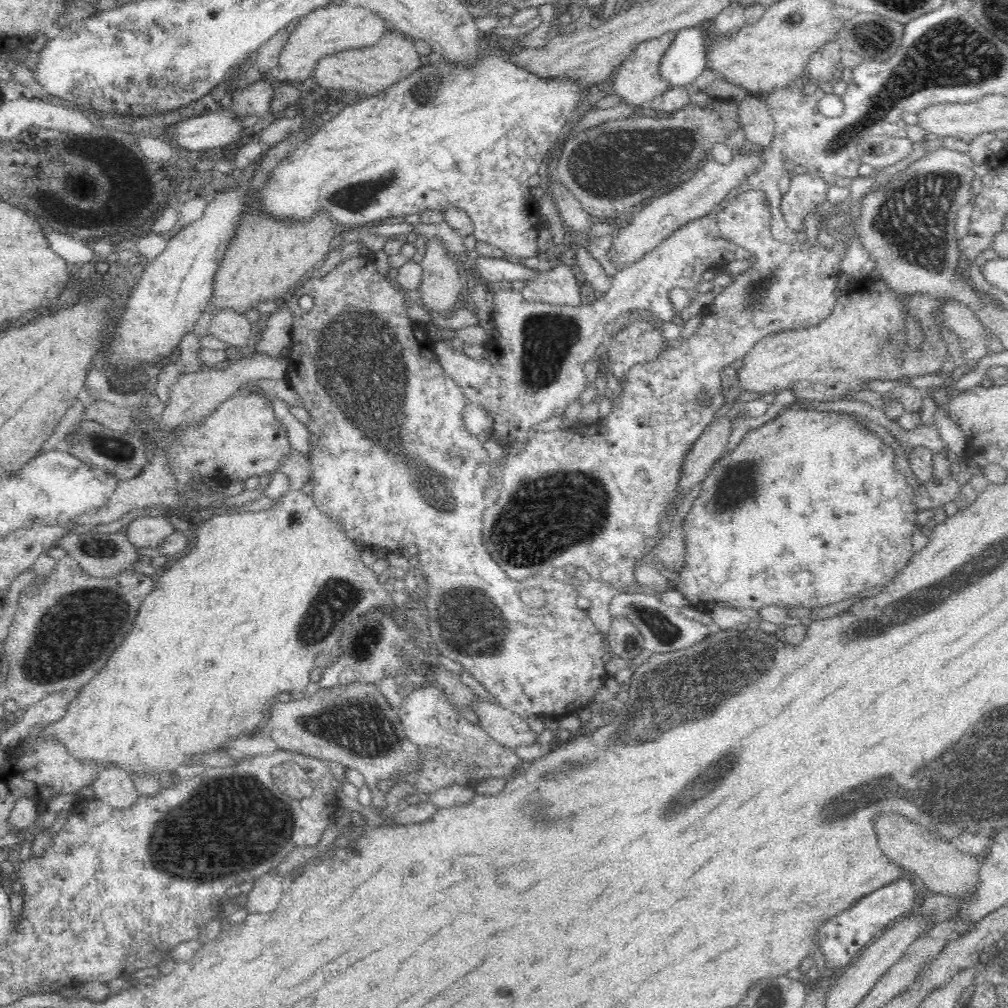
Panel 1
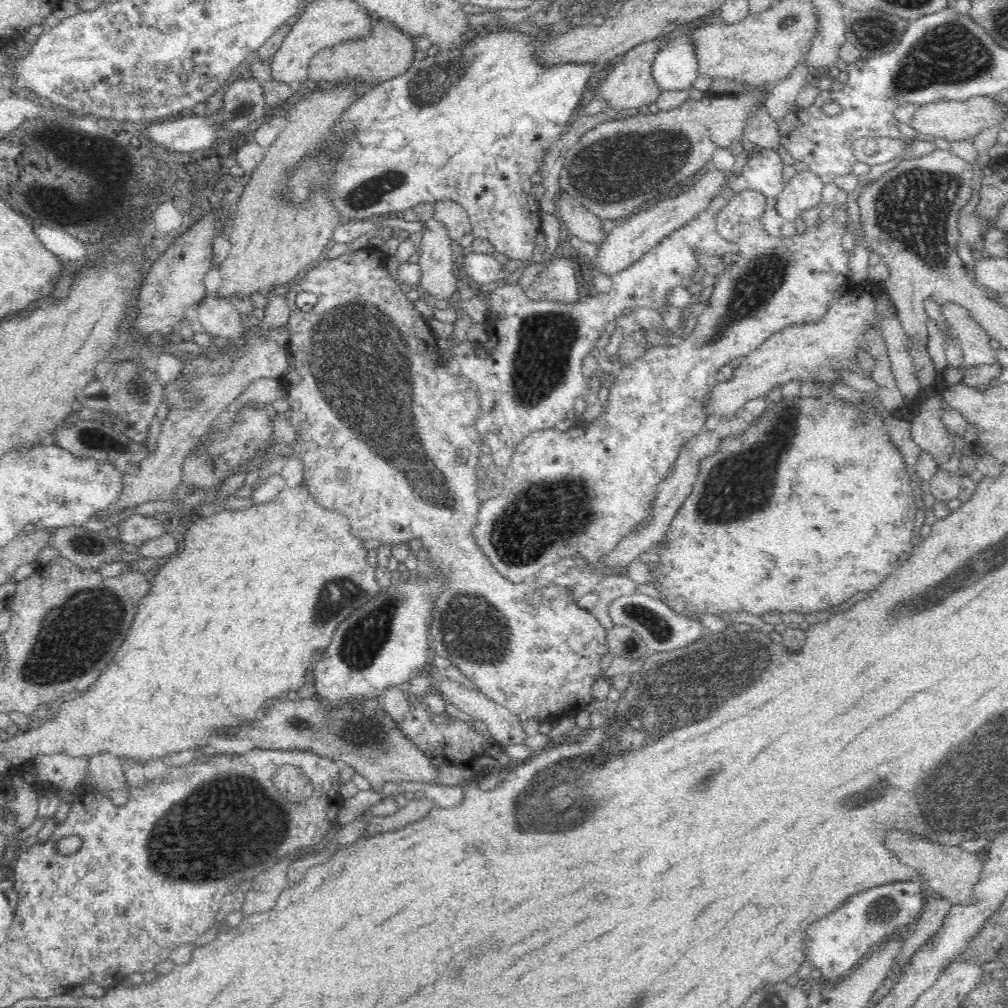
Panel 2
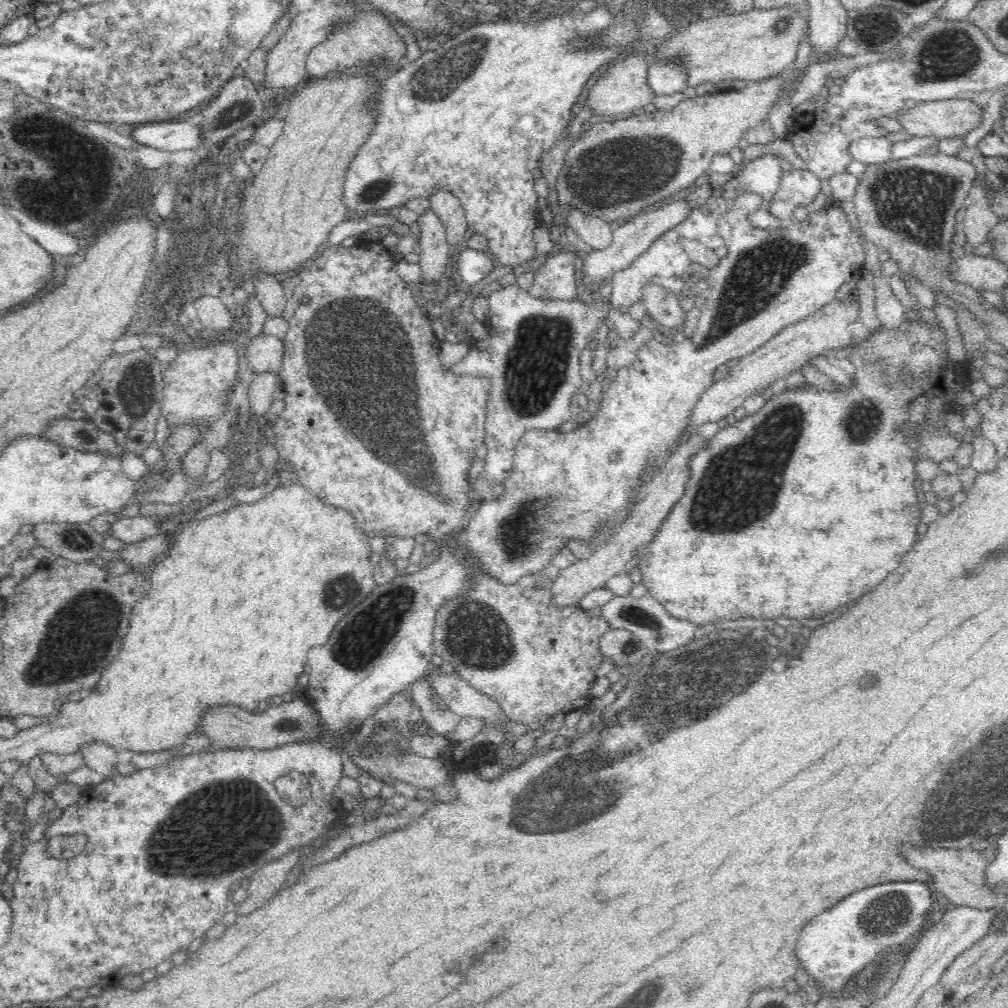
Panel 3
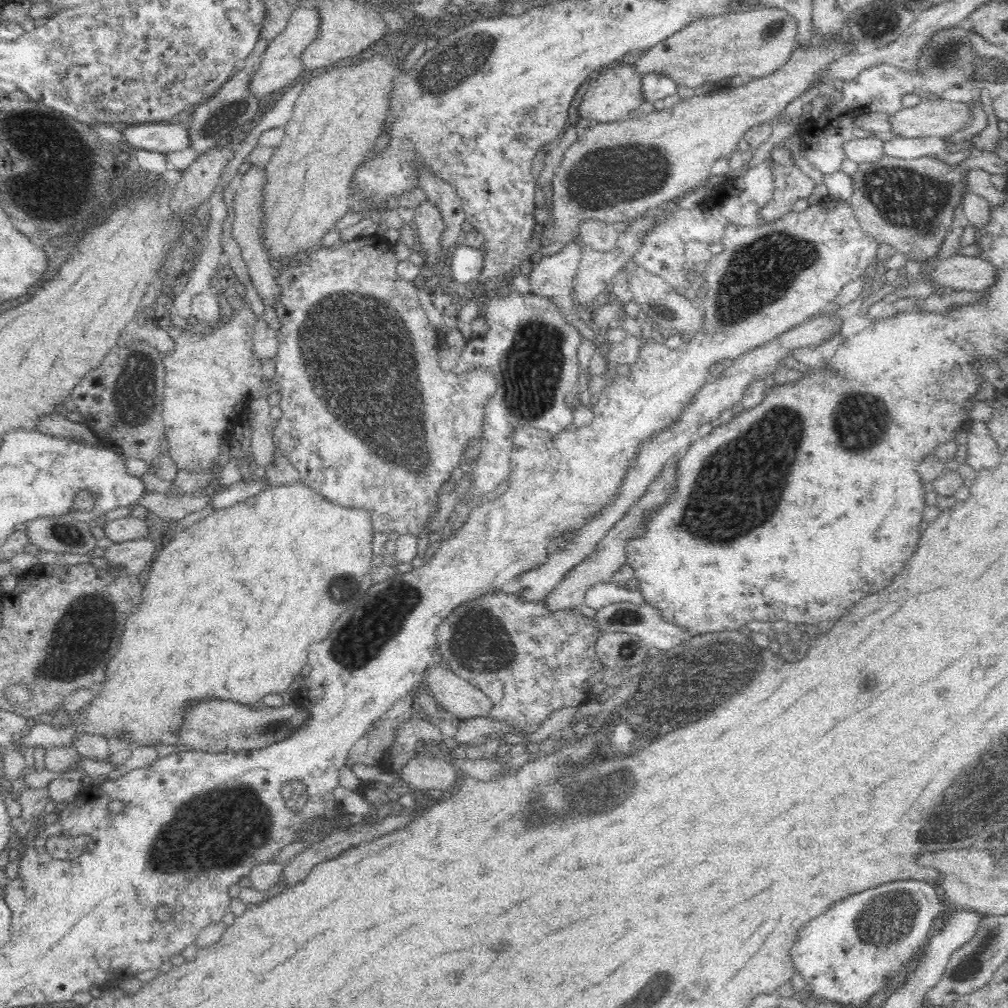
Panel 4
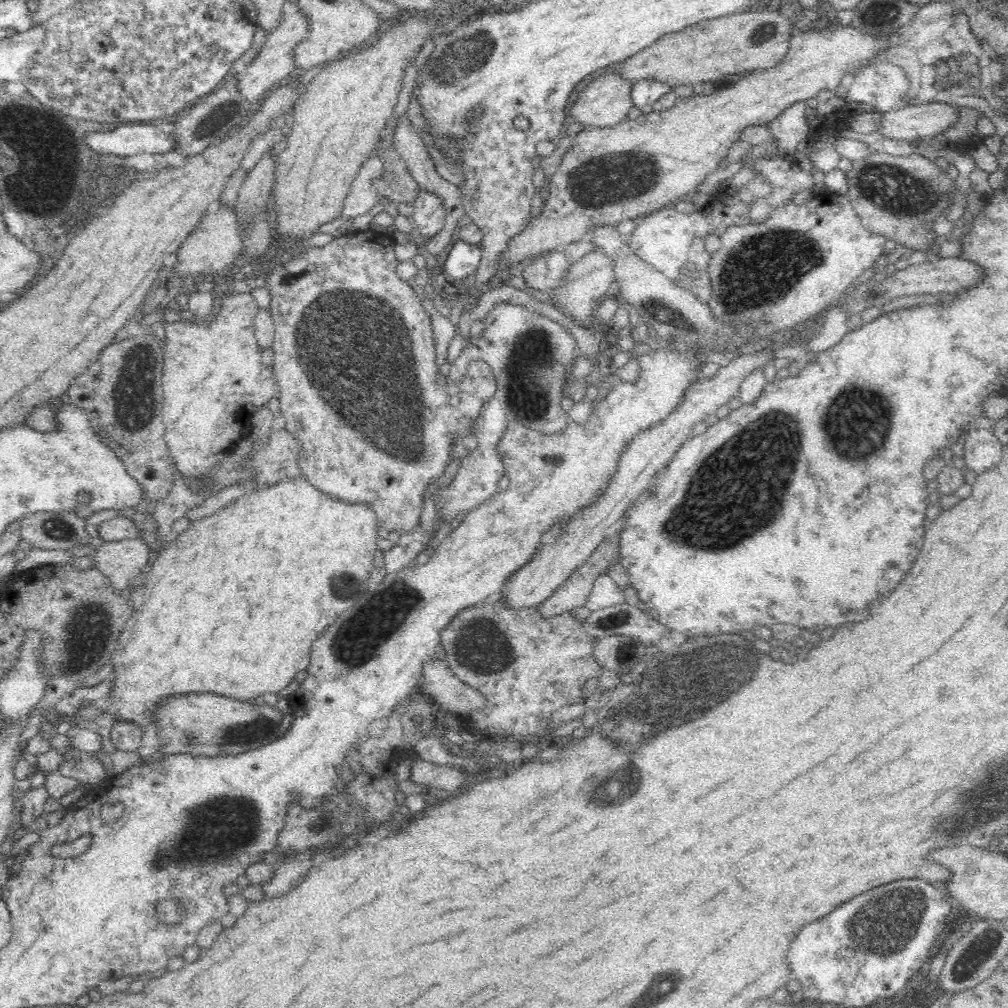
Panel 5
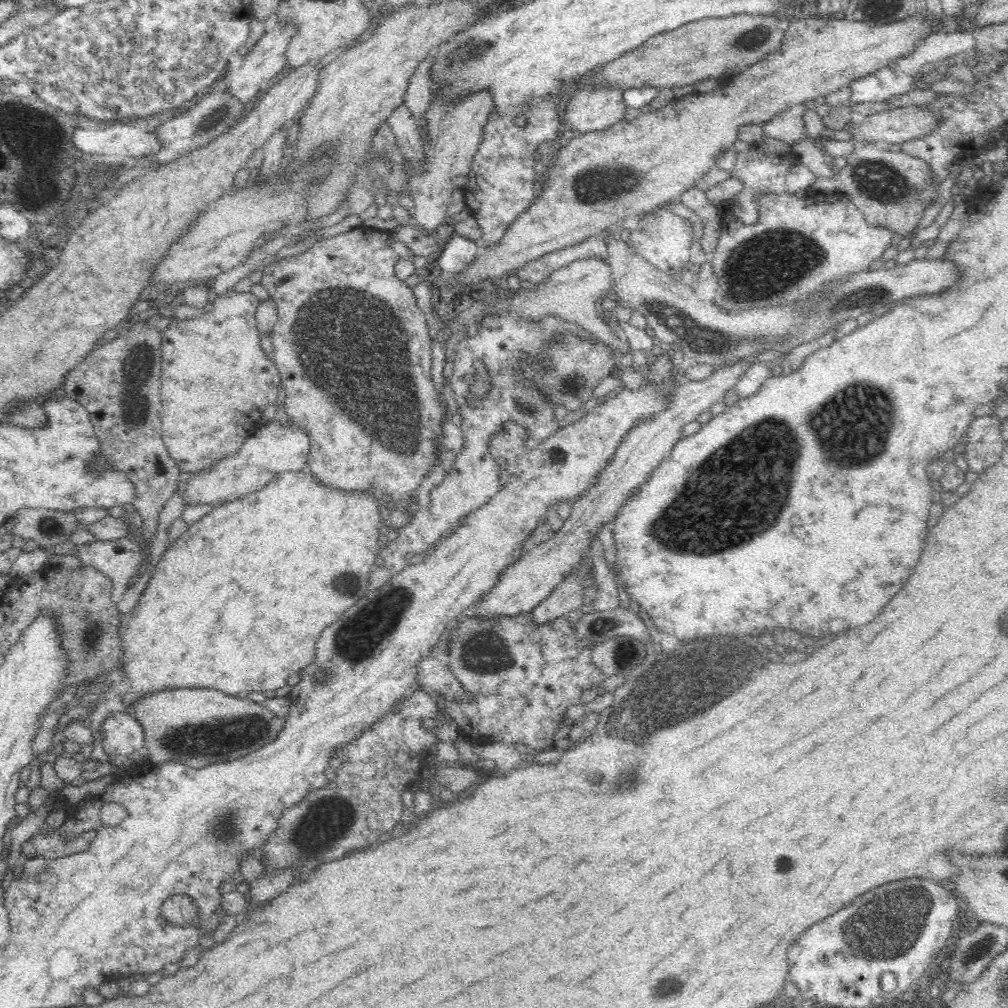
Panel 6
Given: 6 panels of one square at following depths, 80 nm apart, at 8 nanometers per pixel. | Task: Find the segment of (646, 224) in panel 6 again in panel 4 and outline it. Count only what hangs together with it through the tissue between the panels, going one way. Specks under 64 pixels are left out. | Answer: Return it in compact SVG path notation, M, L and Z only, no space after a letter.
M756 164L744 176L717 183L708 189L708 196L703 203L692 210L674 207L667 219L656 223L641 238L638 252L633 256L634 261L644 268L664 279L668 284L678 288L690 288L688 280L692 268L685 258L684 246L690 240L705 243L720 243L723 239L724 228L728 224L757 227L767 223L759 216L759 210L772 198L772 182L764 182L764 164Z

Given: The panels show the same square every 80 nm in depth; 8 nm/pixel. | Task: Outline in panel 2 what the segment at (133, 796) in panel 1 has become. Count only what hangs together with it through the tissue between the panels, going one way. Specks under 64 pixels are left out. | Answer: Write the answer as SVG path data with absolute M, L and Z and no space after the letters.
M110 752L88 757L88 771L95 780L95 785L91 789L110 795L110 799L116 805L128 802L127 786L130 784L126 782L122 760Z

